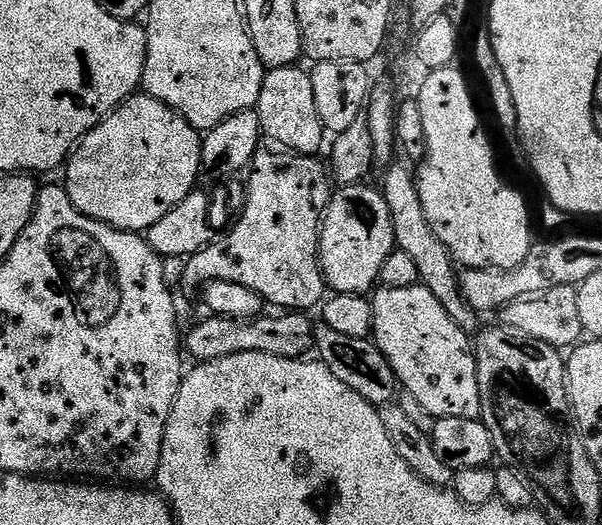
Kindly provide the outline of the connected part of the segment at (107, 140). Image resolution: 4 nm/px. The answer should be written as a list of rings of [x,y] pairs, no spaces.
[[[139,92],[126,99],[96,128],[89,130],[74,147],[64,163],[64,188],[74,207],[84,216],[95,218],[105,226],[113,226],[115,230],[148,231],[164,220],[164,216],[175,210],[189,194],[195,193],[197,186],[194,185],[198,178],[200,182],[202,174],[202,140],[203,135],[175,110],[149,94]]]

